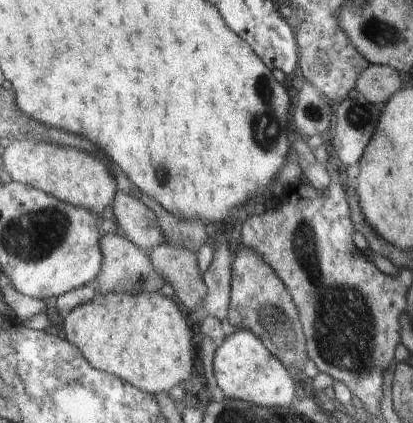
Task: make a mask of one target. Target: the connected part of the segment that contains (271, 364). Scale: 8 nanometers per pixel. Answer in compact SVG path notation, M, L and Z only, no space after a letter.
M237 329L225 337L214 354L215 379L225 397L241 399L263 407L287 407L295 395L295 383L285 367L263 345L257 335L247 329Z

